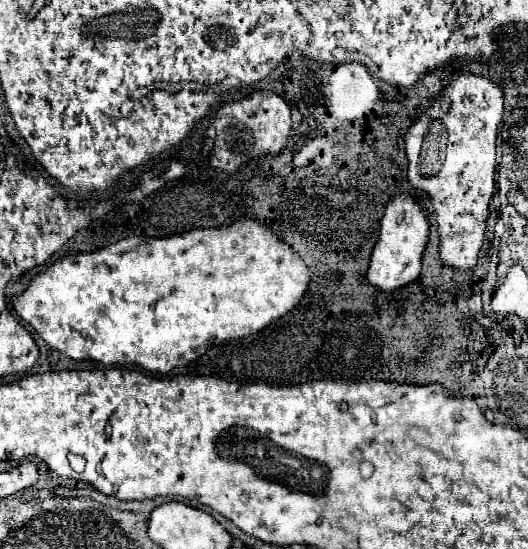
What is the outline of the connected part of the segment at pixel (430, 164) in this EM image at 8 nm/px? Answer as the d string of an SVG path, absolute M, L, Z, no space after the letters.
M461 71L456 80L446 88L446 96L434 100L426 114L406 134L408 156L408 182L426 192L434 202L438 220L438 258L442 264L456 270L470 270L478 262L478 252L486 234L488 204L494 194L494 170L497 168L496 140L502 122L502 88L490 78L472 76Z

